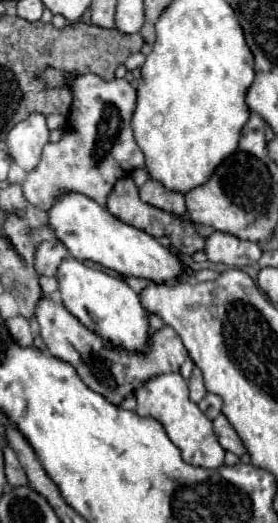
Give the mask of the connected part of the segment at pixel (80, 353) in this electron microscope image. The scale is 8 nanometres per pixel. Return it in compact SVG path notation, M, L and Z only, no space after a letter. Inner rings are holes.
M42 297L38 301L36 321L40 325L40 337L44 339L50 355L70 363L78 371L80 379L92 391L98 391L114 405L120 405L130 393L142 387L142 383L146 383L148 379L164 373L178 373L180 363L188 357L188 351L182 339L172 327L162 327L160 331L152 333L148 355L134 355L124 349L116 349L108 341L100 339L96 333L86 329L74 315L70 315L64 309L64 305L58 305L48 297ZM100 343L102 343L102 353L100 353Z

